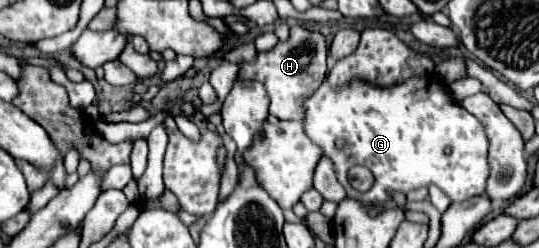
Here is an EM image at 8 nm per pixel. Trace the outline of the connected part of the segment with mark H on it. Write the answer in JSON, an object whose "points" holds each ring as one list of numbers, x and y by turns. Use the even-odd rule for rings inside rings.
{"points":[[291,26,289,38,277,42,267,52,257,52,253,62,243,62,239,66,239,82,261,82,269,94,271,106,269,114,279,120,301,120,303,100,309,98,327,76,327,40,321,32,309,32,301,26]]}

